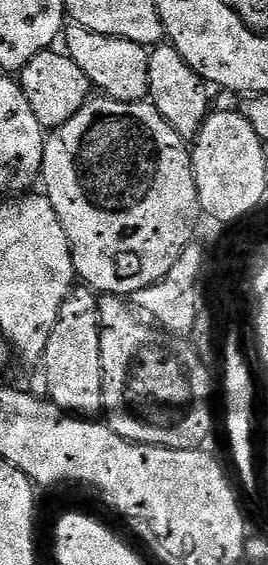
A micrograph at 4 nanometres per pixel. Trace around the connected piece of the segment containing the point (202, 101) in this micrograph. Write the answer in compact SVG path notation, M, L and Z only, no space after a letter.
M161 42L149 54L149 94L148 99L163 118L187 142L199 134L205 117L211 111L206 81L179 54L179 50L168 42Z

